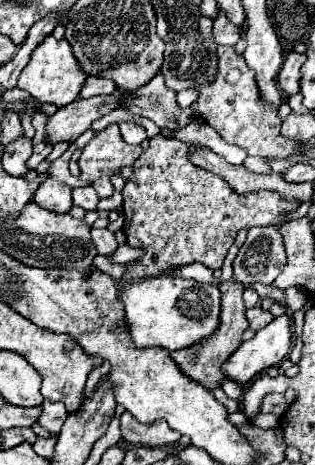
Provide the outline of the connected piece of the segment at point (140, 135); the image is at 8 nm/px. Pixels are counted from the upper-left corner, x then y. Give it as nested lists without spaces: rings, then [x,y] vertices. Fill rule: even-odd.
[[[119,122],[119,128],[121,128],[121,136],[123,136],[123,140],[125,140],[127,144],[141,144],[141,142],[147,138],[145,130],[143,130],[141,126],[137,126],[137,124]]]

